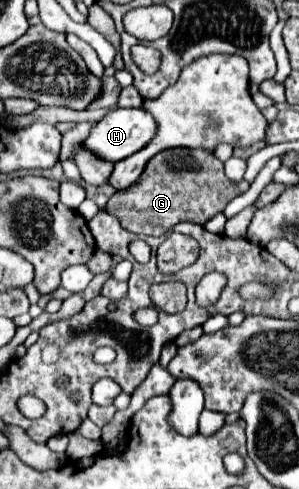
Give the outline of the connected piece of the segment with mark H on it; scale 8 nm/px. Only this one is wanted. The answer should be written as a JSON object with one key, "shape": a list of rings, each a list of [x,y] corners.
{"shape":[[[112,109],[98,123],[92,125],[88,139],[82,145],[90,153],[96,153],[96,157],[104,157],[104,161],[116,163],[142,149],[154,137],[154,131],[156,131],[156,123],[152,115],[146,113],[144,109]]]}

